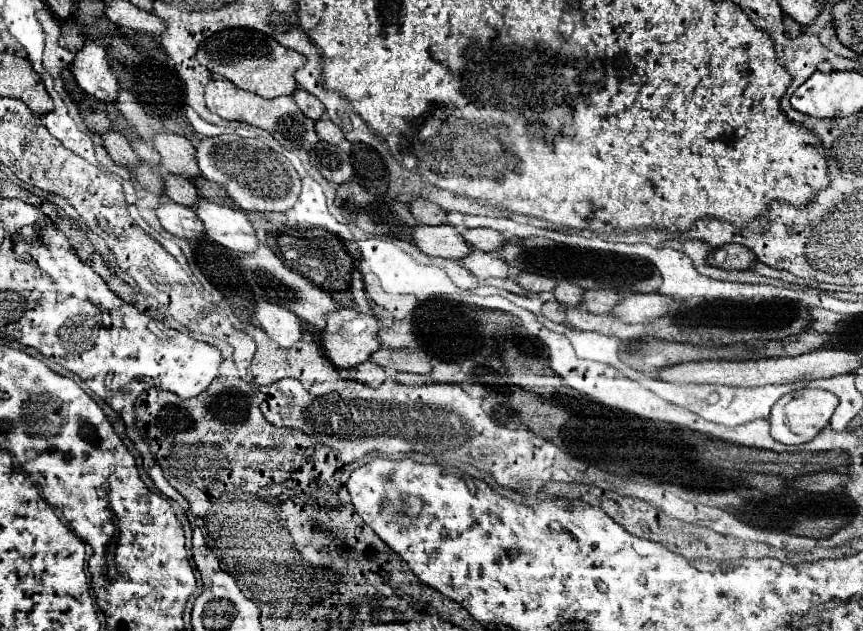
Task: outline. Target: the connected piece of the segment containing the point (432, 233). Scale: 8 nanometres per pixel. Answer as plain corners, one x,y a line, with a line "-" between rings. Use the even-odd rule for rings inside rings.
449,224
415,226
411,232
411,242
427,256
439,258
463,258
465,252
471,250
463,244
463,236

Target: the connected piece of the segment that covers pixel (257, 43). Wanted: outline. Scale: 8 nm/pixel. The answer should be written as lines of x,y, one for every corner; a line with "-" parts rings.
229,28
211,34
199,44
197,60
209,72
215,72
227,80
231,80
237,88
253,92
261,98
275,98
275,96
291,96
295,86
295,70
305,64
305,56
281,46
277,40
247,28

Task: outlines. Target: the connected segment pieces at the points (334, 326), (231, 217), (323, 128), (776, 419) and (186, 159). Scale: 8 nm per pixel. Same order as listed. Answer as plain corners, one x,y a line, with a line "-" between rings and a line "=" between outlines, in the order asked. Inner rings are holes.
339,308
339,310
327,312
325,318
327,318
327,326
321,332
321,342
323,342
327,358
337,368
353,368
353,366
369,360
371,354
381,348
379,338
377,338
381,324
375,316
367,316
367,314
361,314
351,308
=
199,198
193,204
193,210
197,218
203,222
205,234
215,240
217,244
235,250
239,254
243,252
255,252
259,238
255,230
251,228
251,222
239,208
229,208
223,204
209,202
205,198
=
321,118
321,120
315,122
315,132
317,132
319,140
329,142
329,144
339,144
341,140
345,140
341,128
337,124
333,124
331,120
327,120
327,118
=
801,388
799,392
791,392
783,396
775,408
771,410
769,422
771,422
771,438
781,444
805,444
813,440
831,420
839,400
835,394
825,390
813,390
813,388
=
161,132
153,136
153,146
161,156
159,166
167,172
175,172
185,178
195,178
201,174
199,168
195,168
195,148
185,136

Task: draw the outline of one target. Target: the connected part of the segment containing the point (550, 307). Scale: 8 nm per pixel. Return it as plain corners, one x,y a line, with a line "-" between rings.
551,300
551,302
545,302
543,306
541,306
541,314
547,318
547,320
551,320
551,322
563,322
563,312
565,312
567,308
563,308
563,304
559,304
557,300

